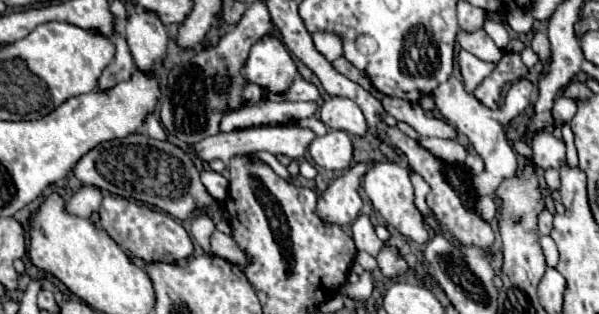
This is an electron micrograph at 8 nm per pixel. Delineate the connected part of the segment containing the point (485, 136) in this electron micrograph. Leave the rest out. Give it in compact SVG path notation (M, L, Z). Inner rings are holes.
M449 78L447 82L439 84L437 90L431 92L431 96L435 98L435 104L437 104L437 110L447 118L451 120L457 130L461 134L465 134L471 142L471 146L475 148L475 152L481 156L485 168L481 174L475 174L473 176L473 190L477 192L477 196L489 196L493 198L495 206L497 206L497 214L499 214L499 208L501 208L501 198L497 196L497 188L503 180L507 178L515 178L517 176L517 154L515 150L511 148L511 144L507 142L507 136L505 136L505 128L511 124L511 120L523 112L529 102L531 102L531 92L533 92L533 82L529 82L527 78L523 80L517 80L513 86L507 91L504 97L504 104L496 110L489 110L487 106L483 106L473 94L467 94L463 90L463 84L461 80L457 78Z

